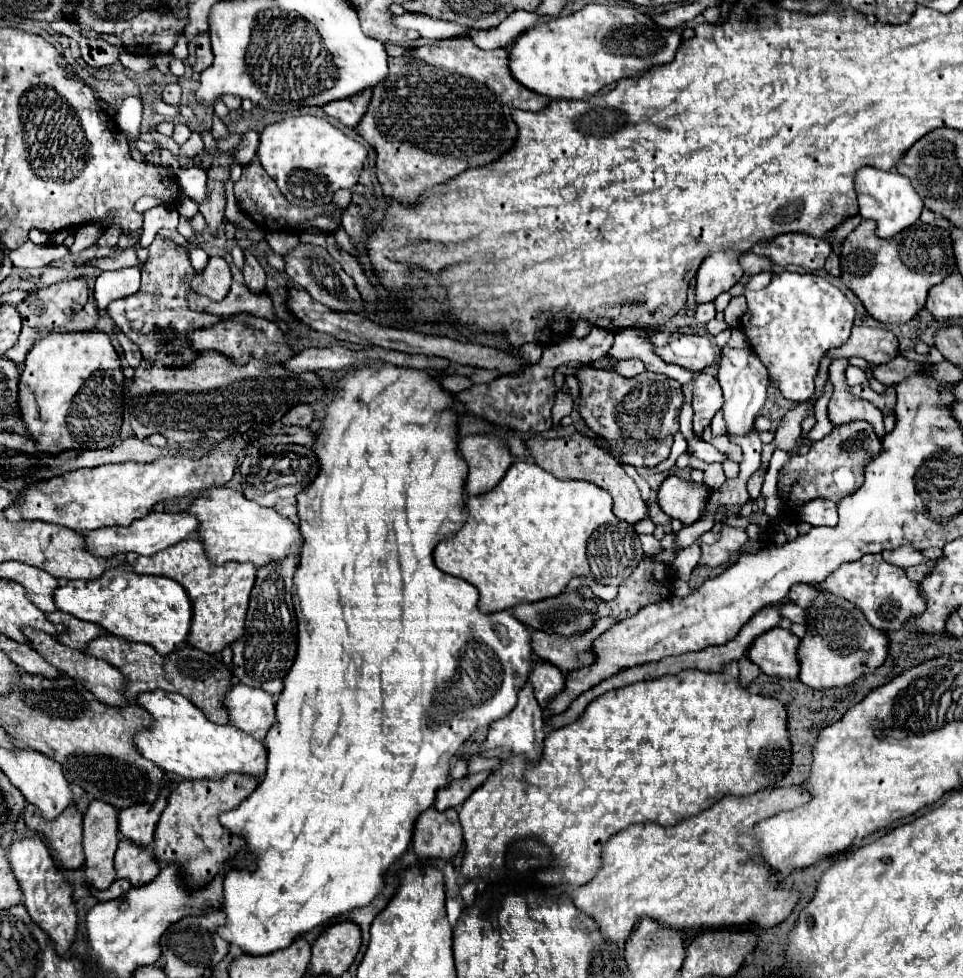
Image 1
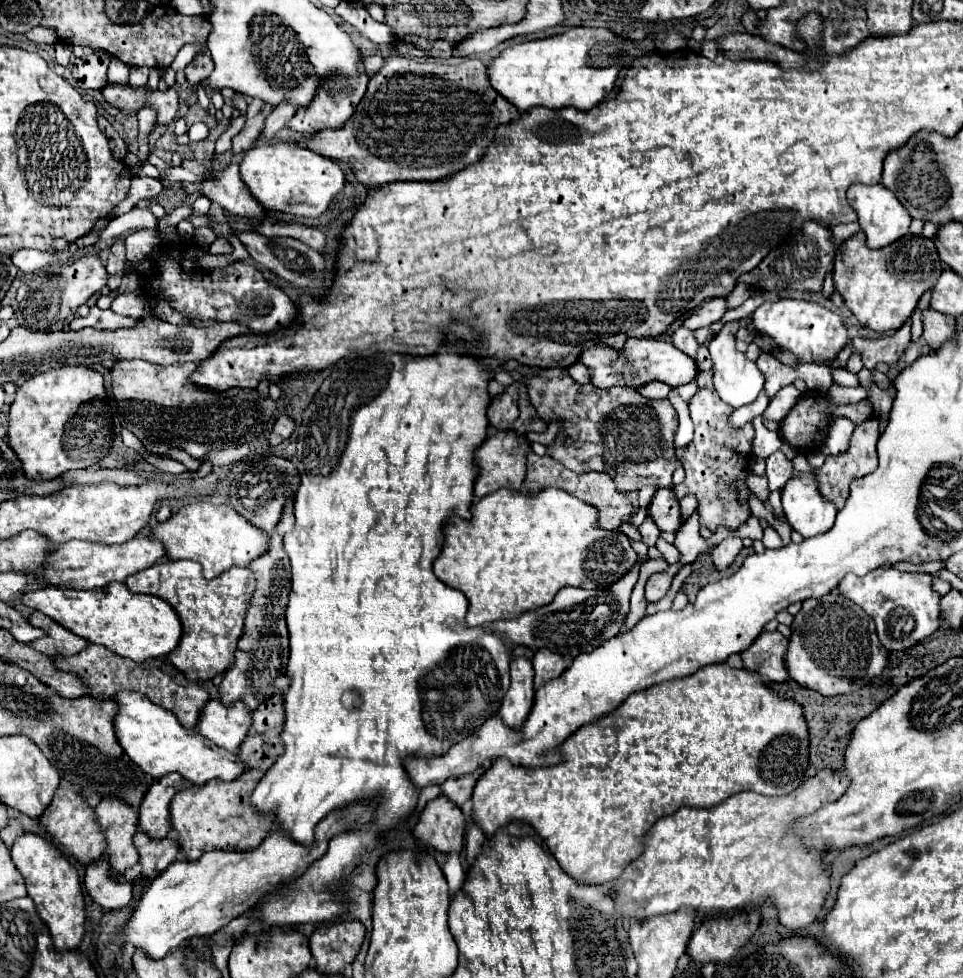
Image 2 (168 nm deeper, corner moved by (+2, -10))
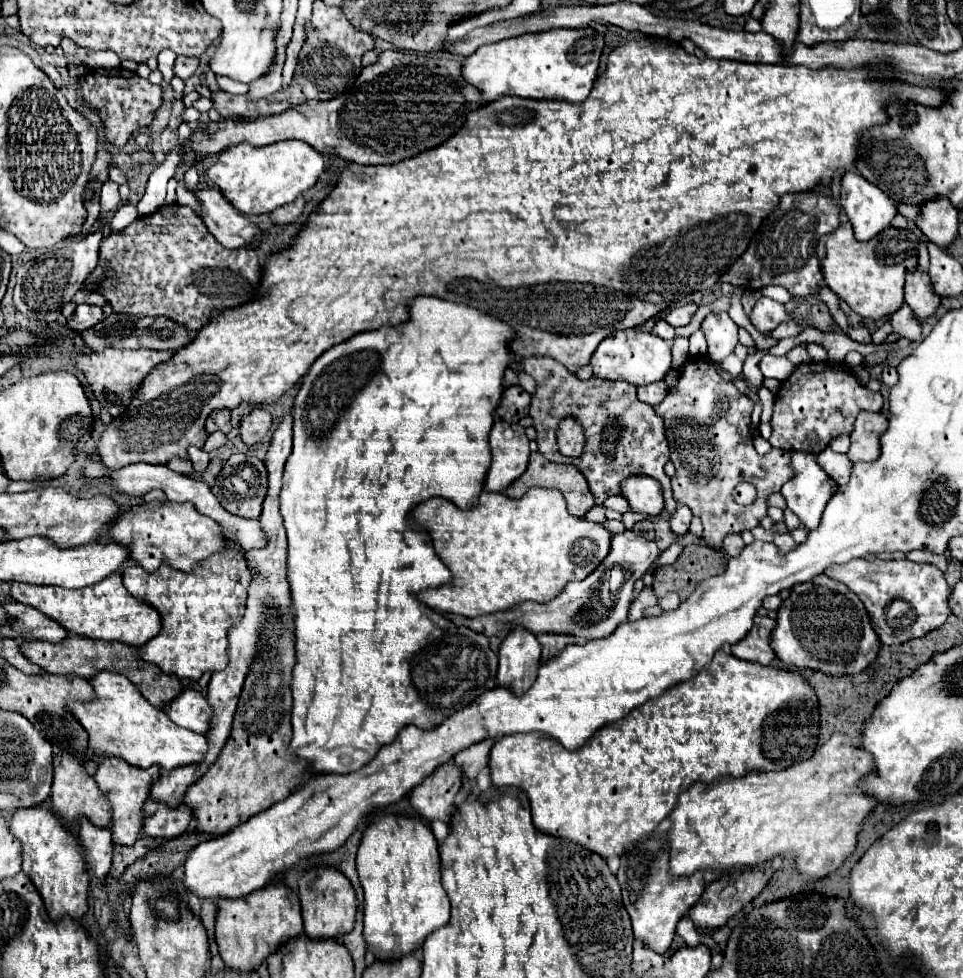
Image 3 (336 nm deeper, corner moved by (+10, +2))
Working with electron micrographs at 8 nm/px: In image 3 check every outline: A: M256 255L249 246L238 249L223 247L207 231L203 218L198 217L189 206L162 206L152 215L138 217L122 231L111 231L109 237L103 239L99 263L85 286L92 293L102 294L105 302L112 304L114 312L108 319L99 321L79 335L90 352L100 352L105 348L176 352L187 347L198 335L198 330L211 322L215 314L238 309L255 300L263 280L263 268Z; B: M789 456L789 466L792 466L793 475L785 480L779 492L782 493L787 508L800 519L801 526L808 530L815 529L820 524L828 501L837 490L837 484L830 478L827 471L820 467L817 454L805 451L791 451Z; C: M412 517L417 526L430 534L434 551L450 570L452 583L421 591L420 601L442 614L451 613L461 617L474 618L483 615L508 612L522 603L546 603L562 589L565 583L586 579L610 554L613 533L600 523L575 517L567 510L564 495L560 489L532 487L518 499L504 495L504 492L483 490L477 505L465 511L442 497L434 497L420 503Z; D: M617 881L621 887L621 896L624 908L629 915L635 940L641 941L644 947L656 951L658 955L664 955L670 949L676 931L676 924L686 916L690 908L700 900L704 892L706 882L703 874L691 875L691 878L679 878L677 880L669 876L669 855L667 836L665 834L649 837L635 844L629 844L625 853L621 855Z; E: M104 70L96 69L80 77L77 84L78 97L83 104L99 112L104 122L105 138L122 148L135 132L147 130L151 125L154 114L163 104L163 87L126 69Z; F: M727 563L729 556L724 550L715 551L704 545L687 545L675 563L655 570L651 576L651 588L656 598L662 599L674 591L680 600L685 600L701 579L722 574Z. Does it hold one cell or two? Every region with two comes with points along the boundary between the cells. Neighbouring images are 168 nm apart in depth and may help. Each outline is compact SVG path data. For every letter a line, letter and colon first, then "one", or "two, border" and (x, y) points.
A: two, border (114, 312), (128, 313), (135, 316), (165, 315), (197, 330)
B: one
C: one
D: one
E: one
F: one

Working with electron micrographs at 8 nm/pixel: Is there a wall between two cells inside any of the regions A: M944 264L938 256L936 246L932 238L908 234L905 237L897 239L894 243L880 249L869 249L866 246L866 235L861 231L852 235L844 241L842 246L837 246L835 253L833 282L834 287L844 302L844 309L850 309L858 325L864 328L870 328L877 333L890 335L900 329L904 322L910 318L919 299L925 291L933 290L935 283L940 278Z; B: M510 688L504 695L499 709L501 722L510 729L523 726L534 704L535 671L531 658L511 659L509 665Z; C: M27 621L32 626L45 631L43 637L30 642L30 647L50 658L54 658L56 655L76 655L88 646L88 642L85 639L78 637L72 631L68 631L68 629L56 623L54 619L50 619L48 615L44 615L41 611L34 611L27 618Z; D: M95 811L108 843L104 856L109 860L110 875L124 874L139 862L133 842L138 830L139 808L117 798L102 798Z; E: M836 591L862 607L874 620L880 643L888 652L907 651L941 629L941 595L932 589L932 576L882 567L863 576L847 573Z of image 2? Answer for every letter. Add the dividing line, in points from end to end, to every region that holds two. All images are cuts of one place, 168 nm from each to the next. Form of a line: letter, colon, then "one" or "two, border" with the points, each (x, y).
A: one
B: one
C: one
D: one
E: one

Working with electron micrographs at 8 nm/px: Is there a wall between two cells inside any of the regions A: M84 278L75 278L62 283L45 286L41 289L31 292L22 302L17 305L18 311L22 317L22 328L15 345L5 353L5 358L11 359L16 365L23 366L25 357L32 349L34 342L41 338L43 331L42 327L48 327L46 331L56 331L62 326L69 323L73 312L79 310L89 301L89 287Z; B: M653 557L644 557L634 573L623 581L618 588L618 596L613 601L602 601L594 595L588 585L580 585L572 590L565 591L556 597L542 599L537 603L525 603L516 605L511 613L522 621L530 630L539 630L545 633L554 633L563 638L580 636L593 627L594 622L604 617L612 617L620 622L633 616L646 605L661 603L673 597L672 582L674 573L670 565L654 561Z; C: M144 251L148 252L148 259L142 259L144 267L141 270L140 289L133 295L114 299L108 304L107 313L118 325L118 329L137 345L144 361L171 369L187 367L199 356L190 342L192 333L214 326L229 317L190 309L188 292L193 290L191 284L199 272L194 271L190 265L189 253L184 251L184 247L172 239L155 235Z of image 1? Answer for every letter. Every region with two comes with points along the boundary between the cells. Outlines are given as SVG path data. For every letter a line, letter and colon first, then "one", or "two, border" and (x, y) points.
A: one
B: two, border (577, 588), (576, 591), (584, 599), (589, 599), (594, 604), (591, 617), (595, 621)
C: one

